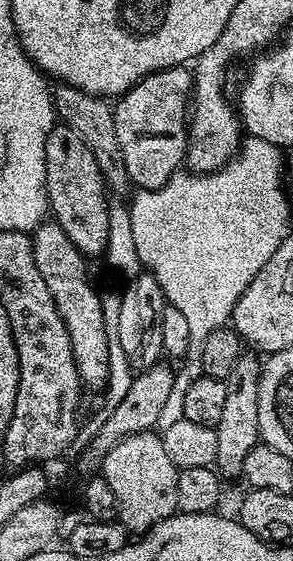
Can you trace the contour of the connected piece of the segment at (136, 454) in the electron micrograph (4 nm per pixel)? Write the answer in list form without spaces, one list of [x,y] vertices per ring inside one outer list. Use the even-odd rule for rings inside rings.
[[[143,430],[118,440],[102,459],[103,466],[102,476],[114,491],[115,517],[129,532],[146,531],[155,522],[177,513],[178,468],[170,460],[159,433]]]

